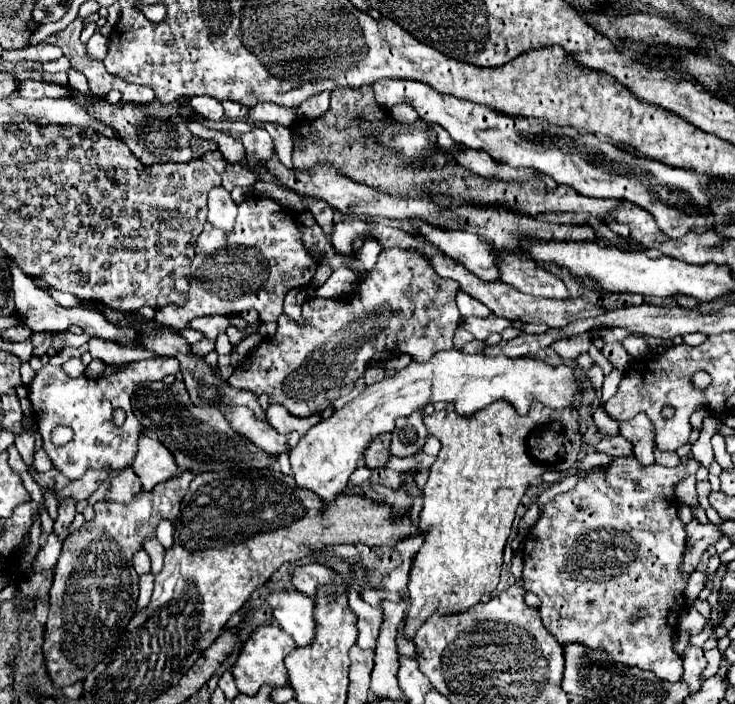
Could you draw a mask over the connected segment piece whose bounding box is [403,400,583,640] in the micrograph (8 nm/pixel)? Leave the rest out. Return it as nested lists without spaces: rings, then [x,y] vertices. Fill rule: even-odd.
[[[497,400],[471,418],[455,414],[453,404],[447,404],[445,410],[423,416],[423,420],[429,434],[441,440],[441,452],[423,486],[425,504],[419,530],[425,542],[415,554],[409,572],[409,612],[403,630],[409,640],[431,614],[463,612],[495,590],[503,564],[503,548],[527,486],[549,468],[563,472],[575,466],[583,444],[571,410],[557,412],[543,408],[543,404],[533,404],[527,416],[519,416],[511,404]],[[539,432],[565,434],[561,438],[565,450],[547,448],[543,440],[533,446],[531,436]]]

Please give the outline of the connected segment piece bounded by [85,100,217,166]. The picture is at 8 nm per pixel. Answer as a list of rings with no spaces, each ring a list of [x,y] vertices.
[[[99,100],[95,104],[85,106],[87,112],[105,122],[109,128],[113,128],[123,142],[129,146],[129,150],[143,162],[143,164],[153,164],[153,162],[189,162],[193,158],[203,156],[209,150],[215,150],[217,146],[213,142],[193,138],[187,128],[183,126],[185,120],[177,116],[177,102],[173,104],[161,104],[161,102],[151,102],[147,106],[137,106],[137,104],[107,104],[105,100]]]

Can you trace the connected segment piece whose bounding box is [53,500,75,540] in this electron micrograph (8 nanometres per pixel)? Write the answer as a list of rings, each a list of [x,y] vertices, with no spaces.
[[[65,500],[65,504],[59,506],[59,516],[57,516],[55,526],[53,526],[53,530],[55,530],[55,534],[59,538],[63,538],[63,540],[67,538],[67,526],[71,524],[73,516],[75,516],[75,502],[73,500]]]

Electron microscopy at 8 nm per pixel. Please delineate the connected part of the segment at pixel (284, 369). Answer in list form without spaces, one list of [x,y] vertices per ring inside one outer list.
[[[389,248],[379,256],[381,258],[377,260],[375,268],[369,272],[367,280],[363,280],[363,286],[359,286],[357,294],[347,302],[335,298],[307,300],[303,304],[303,318],[307,322],[303,328],[297,326],[297,322],[287,314],[281,314],[277,318],[277,332],[281,332],[281,338],[269,338],[253,354],[249,354],[245,362],[235,368],[229,384],[233,384],[233,388],[251,390],[255,396],[267,394],[271,398],[269,404],[283,404],[293,416],[309,418],[321,414],[337,398],[349,394],[355,386],[355,380],[383,348],[407,352],[417,362],[427,362],[435,352],[453,348],[453,332],[461,322],[461,314],[455,304],[459,284],[437,276],[429,260],[417,252]]]

